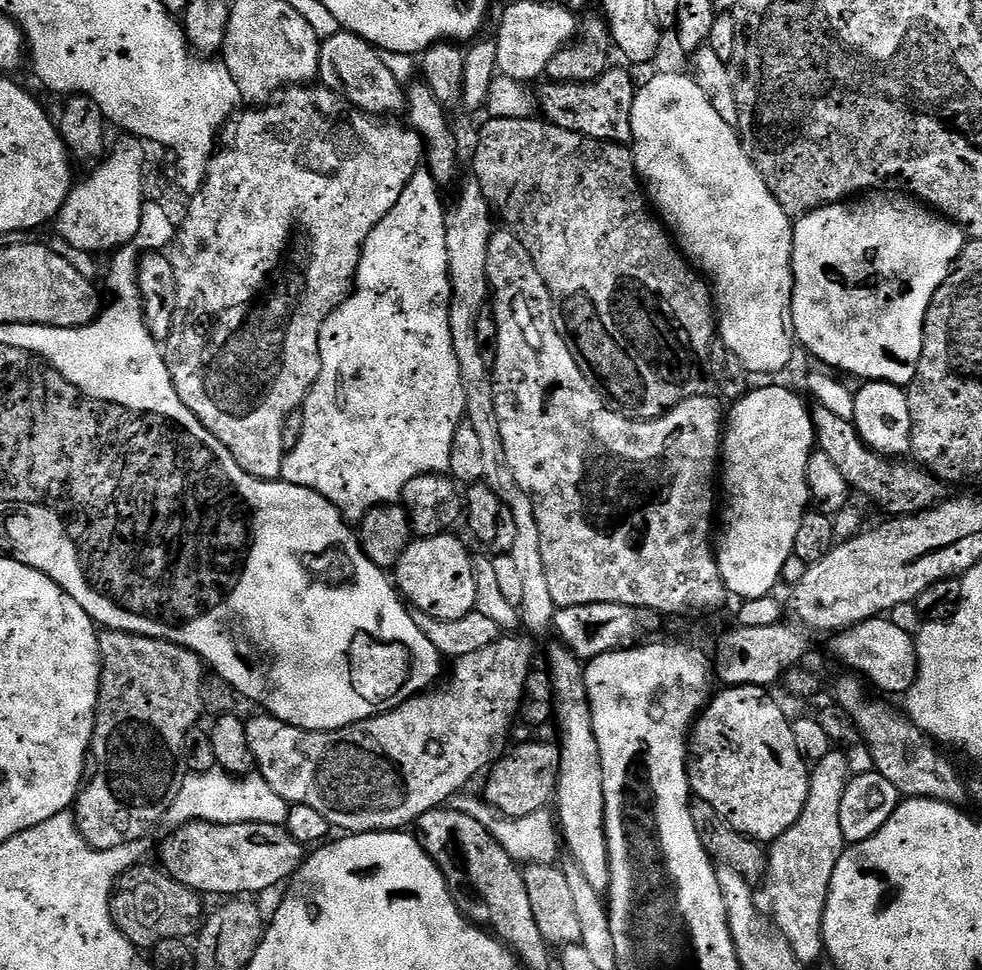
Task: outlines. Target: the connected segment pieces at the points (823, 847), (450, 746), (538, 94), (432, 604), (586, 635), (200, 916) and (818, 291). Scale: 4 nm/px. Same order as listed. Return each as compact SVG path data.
M830 750L826 758L815 761L810 768L808 781L808 801L794 826L786 830L777 840L771 841L766 852L768 870L766 873L766 885L776 908L796 928L804 928L800 936L808 940L811 936L819 937L822 932L821 921L824 919L824 904L828 901L830 882L834 878L834 866L838 866L838 858L842 858L846 847L846 841L842 834L842 794L846 794L846 786L854 769L848 765L848 756L844 750Z
M501 635L499 640L490 642L490 646L478 650L475 654L462 654L455 657L453 664L456 665L453 666L452 673L448 676L448 681L446 681L446 676L446 679L439 686L433 687L429 691L421 692L419 696L409 696L406 702L402 702L394 710L381 712L378 716L371 716L368 720L351 724L345 728L339 728L333 732L308 732L305 728L295 728L286 722L282 722L278 717L267 714L259 714L260 716L254 717L252 721L249 719L244 726L246 730L246 742L250 742L252 758L259 775L263 776L266 782L270 782L272 789L289 806L293 804L314 806L314 810L322 813L333 829L345 828L343 831L348 834L355 834L357 832L394 832L407 829L409 827L407 824L415 825L422 814L447 805L453 797L463 793L467 789L464 787L480 771L481 775L501 755L502 749L505 747L504 739L507 738L508 731L512 728L512 719L515 716L517 719L520 712L520 699L524 693L524 680L534 668L534 664L532 664L531 644L533 641L527 635L524 635L525 637L520 635Z
M612 66L589 84L544 82L540 86L540 89L535 89L534 100L538 105L539 115L548 123L574 134L582 134L586 138L631 145L632 111L638 88L635 83L632 85L630 73Z
M456 534L413 539L394 569L394 584L401 597L415 611L439 620L457 620L476 606L476 565L474 556Z
M587 604L559 609L552 620L552 628L560 635L557 636L559 643L569 648L580 661L587 662L651 637L648 635L659 626L660 620L661 613L652 612L649 608L635 608L625 604Z
M138 863L116 879L112 890L112 917L118 930L141 950L155 949L158 942L195 937L206 919L201 893L182 886L182 882L175 880L163 867L148 863Z
M880 190L863 198L852 198L839 204L828 204L825 208L814 210L810 214L799 217L792 230L792 327L797 341L800 340L829 369L841 368L841 373L858 375L865 382L884 380L888 384L907 386L912 383L918 370L918 362L922 358L922 342L924 341L924 319L926 310L942 282L946 282L952 265L955 264L966 243L966 233L960 225L947 216L925 206L911 195L899 196L892 190Z

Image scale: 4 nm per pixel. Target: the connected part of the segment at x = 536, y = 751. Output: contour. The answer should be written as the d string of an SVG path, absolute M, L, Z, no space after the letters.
M528 740L510 748L487 769L488 781L484 784L482 799L501 815L524 818L555 801L560 781L560 745L548 740Z

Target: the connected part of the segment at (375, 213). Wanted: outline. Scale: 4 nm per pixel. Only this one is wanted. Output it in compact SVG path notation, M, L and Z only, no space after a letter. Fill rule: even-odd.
M288 86L271 102L265 103L263 106L252 106L249 108L252 108L249 112L241 111L239 115L235 117L231 127L227 129L227 132L229 131L228 145L226 145L224 149L221 147L219 151L213 155L210 166L208 167L208 173L204 179L204 185L189 199L192 201L188 204L188 213L184 216L184 225L182 223L179 225L174 243L171 245L170 259L174 266L174 282L178 290L178 306L174 310L174 326L172 327L172 333L168 341L163 345L162 351L166 366L170 370L170 378L172 379L174 390L178 390L178 398L182 398L182 402L196 415L198 422L202 422L202 426L206 426L206 430L210 430L210 434L214 434L214 438L218 438L218 442L222 442L222 446L226 446L230 450L230 454L234 454L238 466L242 466L242 470L246 470L246 474L250 474L259 480L278 480L282 474L282 462L286 455L282 448L282 428L286 423L287 415L295 408L299 408L303 405L305 398L308 396L308 392L314 386L314 382L320 373L320 335L322 334L322 326L326 322L326 318L330 318L332 311L339 306L340 303L346 299L348 293L352 291L356 271L358 270L358 262L360 261L360 255L364 249L366 238L370 238L370 230L374 230L374 226L378 226L378 222L382 222L382 218L386 218L386 214L390 214L390 210L394 210L398 198L402 198L402 190L406 190L410 178L414 178L416 171L422 167L424 146L420 143L420 135L418 135L411 126L405 126L403 123L401 123L402 125L395 124L397 121L392 118L370 116L360 108L349 104L341 93L331 92L329 88L323 86Z

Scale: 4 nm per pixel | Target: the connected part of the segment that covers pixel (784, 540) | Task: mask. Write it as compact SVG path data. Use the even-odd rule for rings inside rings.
M756 388L744 393L739 400L731 405L732 413L727 413L726 427L722 432L722 496L728 499L728 525L724 528L724 537L719 537L716 548L716 561L718 570L722 574L722 582L729 593L741 596L741 601L757 600L763 596L771 596L777 590L776 583L781 583L784 568L793 559L794 541L798 535L798 526L802 526L802 518L810 508L808 495L808 479L806 478L806 462L816 448L816 431L812 425L812 414L809 405L804 405L804 400L796 392L788 388Z

